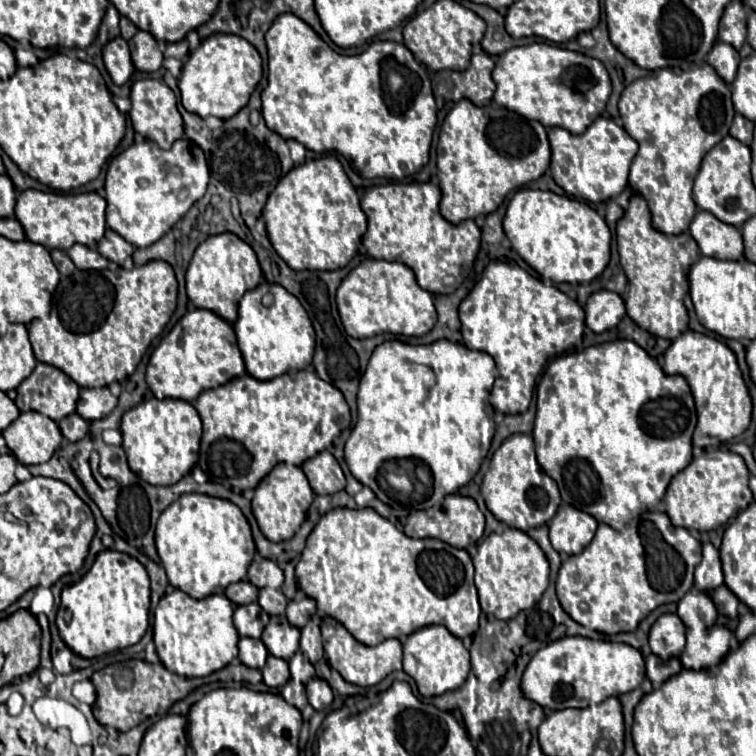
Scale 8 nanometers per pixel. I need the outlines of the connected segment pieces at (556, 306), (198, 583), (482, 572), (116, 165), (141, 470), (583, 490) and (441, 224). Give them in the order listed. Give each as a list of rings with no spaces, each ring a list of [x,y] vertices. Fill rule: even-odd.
[[[503,259],[490,261],[486,265],[482,279],[460,303],[460,323],[462,323],[464,345],[472,351],[488,353],[498,367],[498,379],[494,383],[492,397],[490,397],[492,407],[504,415],[516,415],[528,409],[536,379],[541,376],[544,365],[582,341],[584,311],[576,301],[572,301],[568,295],[558,291],[554,285],[548,285],[532,277],[517,264]]]
[[[198,493],[182,495],[160,515],[156,549],[170,585],[194,599],[222,595],[230,583],[242,581],[256,553],[250,525],[240,507],[226,499]]]
[[[506,529],[502,535],[488,535],[474,557],[474,583],[480,597],[480,607],[486,615],[510,621],[524,609],[530,609],[548,587],[548,559],[538,543],[520,529]]]
[[[136,139],[124,153],[112,159],[106,171],[106,225],[124,237],[130,245],[144,249],[150,243],[156,243],[166,231],[182,219],[188,209],[206,193],[210,171],[204,159],[204,153],[190,139],[180,139],[172,149],[162,151],[148,139]],[[174,161],[170,171],[164,171],[162,165]]]
[[[146,399],[122,417],[122,449],[126,453],[130,469],[150,485],[166,487],[178,483],[192,471],[198,461],[202,421],[198,411],[180,399]]]
[[[618,339],[612,343],[588,347],[582,353],[562,355],[546,367],[546,371],[538,383],[538,409],[536,409],[536,425],[534,425],[532,437],[534,437],[534,445],[536,445],[536,459],[540,463],[540,467],[546,471],[546,475],[550,475],[558,483],[558,489],[562,491],[562,503],[572,505],[580,511],[586,511],[600,523],[606,523],[614,529],[622,529],[630,519],[636,519],[638,515],[642,515],[642,511],[652,511],[658,505],[658,501],[664,497],[670,479],[678,471],[682,471],[686,467],[686,463],[690,463],[694,427],[696,427],[696,409],[694,409],[694,399],[692,399],[686,379],[680,375],[674,375],[674,377],[666,375],[660,369],[660,365],[634,341]]]
[[[388,183],[376,185],[362,197],[362,211],[368,217],[368,231],[362,239],[374,259],[406,263],[422,289],[432,295],[454,293],[464,281],[464,267],[474,265],[480,249],[480,229],[472,219],[460,225],[448,223],[440,211],[440,187],[434,183]]]

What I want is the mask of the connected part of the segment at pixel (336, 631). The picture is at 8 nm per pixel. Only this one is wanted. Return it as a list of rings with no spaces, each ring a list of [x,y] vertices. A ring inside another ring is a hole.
[[[326,617],[322,621],[322,643],[326,651],[326,659],[332,669],[336,669],[344,681],[358,685],[358,687],[370,687],[380,683],[388,673],[402,669],[402,645],[398,639],[386,639],[376,647],[366,647],[358,643],[338,621],[332,617]]]

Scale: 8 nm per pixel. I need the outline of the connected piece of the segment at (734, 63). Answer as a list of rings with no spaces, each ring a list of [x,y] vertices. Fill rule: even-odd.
[[[716,43],[712,47],[712,51],[708,53],[706,57],[708,65],[714,67],[716,75],[726,83],[730,85],[734,81],[734,75],[736,75],[736,69],[738,69],[738,63],[740,63],[740,57],[738,57],[738,51],[726,43]]]

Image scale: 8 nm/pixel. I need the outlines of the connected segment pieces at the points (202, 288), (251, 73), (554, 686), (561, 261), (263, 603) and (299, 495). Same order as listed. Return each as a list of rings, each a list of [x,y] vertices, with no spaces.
[[[222,233],[216,237],[208,237],[194,251],[190,267],[186,271],[186,293],[198,309],[208,309],[224,321],[234,323],[238,315],[238,301],[246,291],[254,289],[260,281],[262,269],[252,247],[232,233]]]
[[[216,33],[200,43],[200,47],[188,55],[178,87],[182,91],[182,105],[186,111],[206,119],[214,115],[218,119],[230,119],[250,99],[258,81],[262,79],[262,59],[258,51],[238,35]]]
[[[564,637],[542,647],[528,663],[520,689],[526,699],[540,707],[558,709],[584,709],[596,705],[606,697],[618,697],[638,687],[644,679],[644,657],[638,649],[626,643],[592,641],[586,637]]]
[[[522,189],[508,203],[504,231],[512,249],[544,279],[554,283],[584,283],[596,279],[610,261],[610,229],[586,203],[552,191]]]
[[[260,589],[260,597],[258,597],[258,605],[268,613],[268,615],[284,615],[288,599],[284,597],[284,593],[280,589]]]
[[[280,463],[256,487],[254,497],[252,497],[252,513],[256,517],[260,531],[266,535],[266,539],[278,543],[278,541],[286,541],[286,539],[294,537],[294,533],[306,519],[306,511],[308,511],[312,499],[314,499],[314,491],[308,485],[304,471],[300,467]]]

